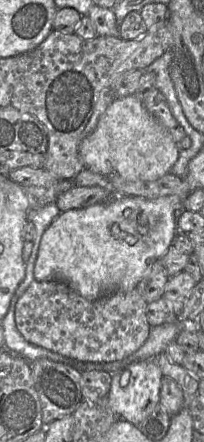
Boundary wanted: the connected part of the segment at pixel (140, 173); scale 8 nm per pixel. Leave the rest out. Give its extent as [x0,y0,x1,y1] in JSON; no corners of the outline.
[79,96,180,181]

